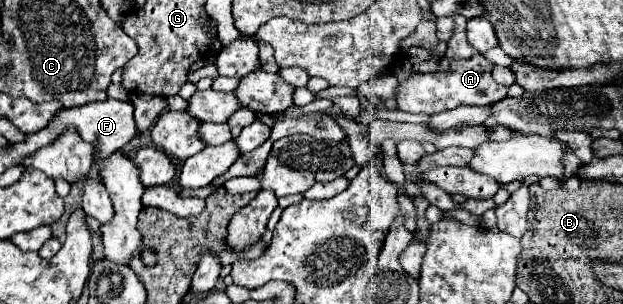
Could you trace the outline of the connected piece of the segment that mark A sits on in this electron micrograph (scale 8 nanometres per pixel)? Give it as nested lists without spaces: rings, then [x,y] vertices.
[[[455,19],[455,35],[447,43],[447,53],[439,61],[439,69],[431,73],[419,73],[409,77],[399,85],[399,95],[397,95],[397,107],[407,113],[423,113],[423,115],[433,115],[441,113],[447,109],[455,109],[459,105],[493,105],[507,97],[509,87],[499,85],[493,79],[493,63],[479,55],[473,45],[467,41],[465,33],[465,19]]]

